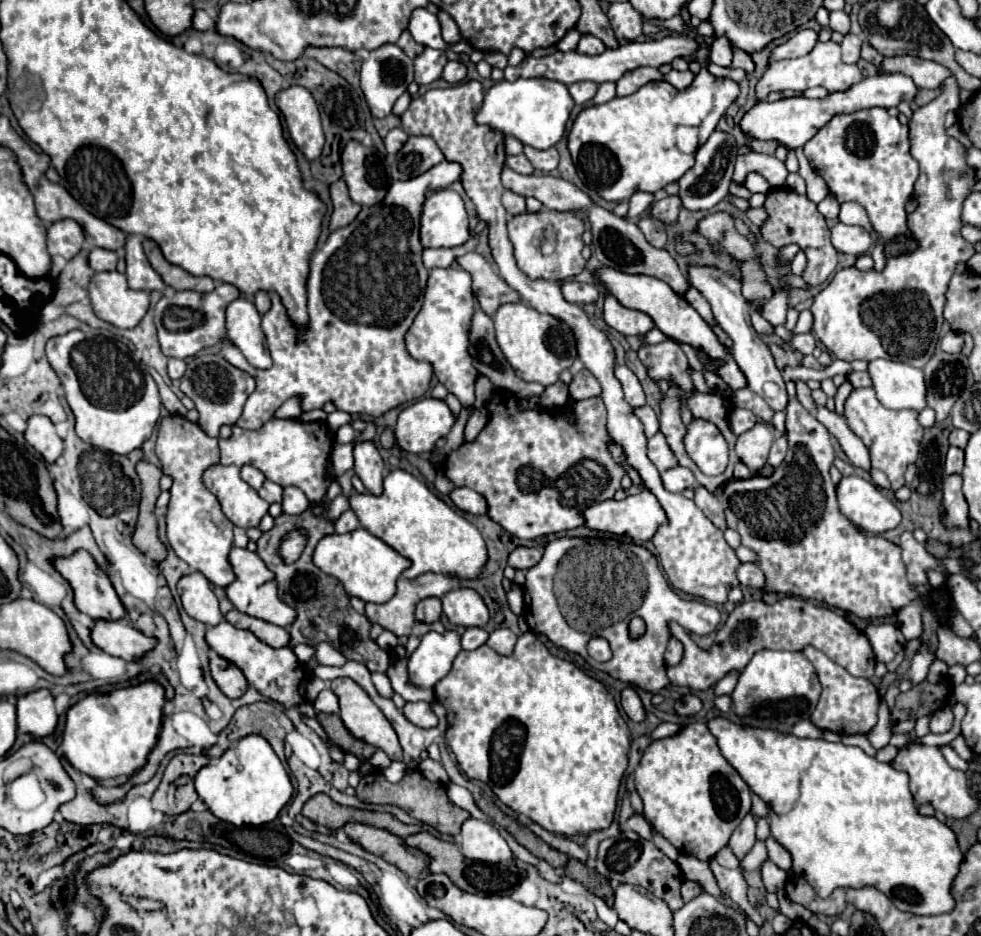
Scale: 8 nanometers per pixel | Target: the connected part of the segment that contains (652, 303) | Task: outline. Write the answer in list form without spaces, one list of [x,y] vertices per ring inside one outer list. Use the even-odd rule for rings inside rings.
[[[601,268],[597,274],[599,274],[599,280],[607,284],[609,294],[613,294],[625,308],[645,312],[655,322],[655,328],[661,330],[667,338],[671,338],[671,340],[675,340],[679,344],[689,344],[695,350],[701,350],[705,354],[705,358],[709,358],[709,360],[719,360],[721,366],[715,368],[715,374],[731,390],[737,390],[737,388],[745,388],[747,386],[745,374],[735,364],[735,360],[731,356],[731,350],[719,342],[719,338],[715,336],[715,332],[711,330],[711,326],[691,308],[691,304],[683,296],[675,294],[669,288],[669,284],[665,284],[663,280],[653,278],[653,276],[631,276],[631,274],[617,272],[613,268]]]

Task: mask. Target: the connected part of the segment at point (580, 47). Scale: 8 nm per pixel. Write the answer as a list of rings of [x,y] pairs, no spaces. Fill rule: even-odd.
[[[583,34],[579,44],[577,44],[577,52],[579,54],[589,54],[589,56],[595,56],[595,54],[603,54],[605,52],[605,46],[599,38],[591,36],[591,34]]]

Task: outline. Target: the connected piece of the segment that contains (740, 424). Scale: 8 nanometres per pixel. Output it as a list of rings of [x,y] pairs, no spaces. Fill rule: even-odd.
[[[735,408],[729,416],[729,424],[731,424],[731,432],[735,432],[735,436],[751,430],[755,424],[757,424],[757,418],[753,412],[747,412],[747,410],[741,410],[741,408]]]

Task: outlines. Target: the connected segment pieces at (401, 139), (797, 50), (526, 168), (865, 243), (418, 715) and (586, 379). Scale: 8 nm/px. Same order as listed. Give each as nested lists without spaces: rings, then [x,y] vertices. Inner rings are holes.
[[[393,128],[393,130],[385,136],[385,148],[387,148],[387,152],[395,154],[407,140],[409,140],[409,136],[407,136],[401,128]]]
[[[799,30],[797,34],[793,34],[785,44],[779,44],[771,56],[769,62],[777,62],[777,60],[785,60],[785,58],[799,58],[805,56],[813,50],[813,46],[817,44],[817,32],[815,30]]]
[[[519,154],[519,156],[507,156],[505,164],[511,166],[519,174],[533,174],[533,166],[531,166],[531,162],[523,154]]]
[[[839,222],[831,228],[831,242],[839,252],[861,256],[869,250],[869,246],[873,244],[873,238],[865,228],[847,226]]]
[[[407,702],[403,706],[403,714],[411,724],[415,724],[419,728],[437,726],[437,716],[433,714],[429,702]]]
[[[581,370],[579,374],[573,376],[573,382],[569,386],[569,394],[571,394],[573,400],[593,398],[593,396],[599,396],[601,394],[601,386],[599,386],[597,378],[591,372]]]

